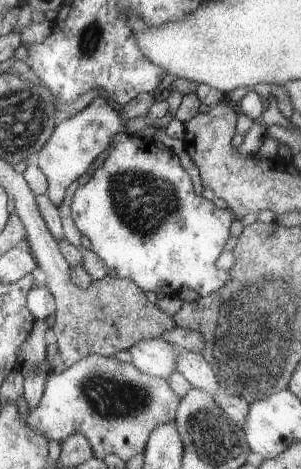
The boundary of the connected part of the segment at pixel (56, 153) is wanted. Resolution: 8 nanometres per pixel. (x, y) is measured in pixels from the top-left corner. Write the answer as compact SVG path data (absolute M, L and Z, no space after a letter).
M93 98L87 108L83 108L75 116L59 122L55 126L51 140L47 140L47 144L43 144L43 148L37 152L37 158L35 158L35 166L47 180L49 204L53 204L55 208L61 206L69 184L75 182L81 174L85 174L89 170L89 166L97 160L97 156L109 148L111 138L115 134L125 134L125 122L121 122L119 112L113 110L111 102L107 102L103 98Z

